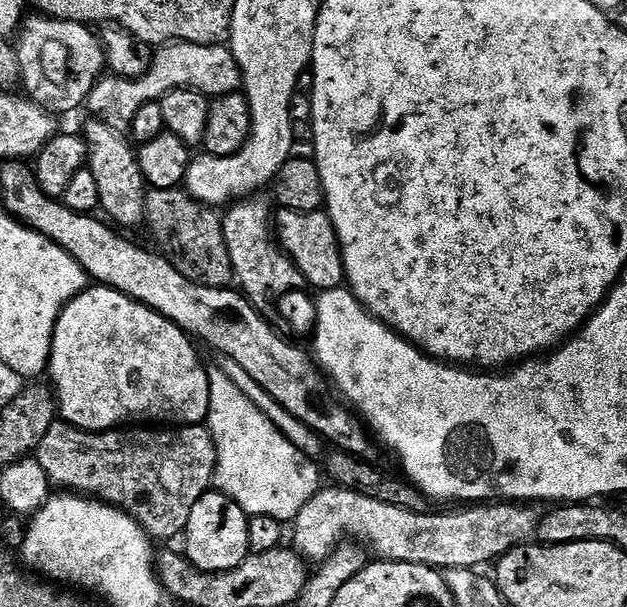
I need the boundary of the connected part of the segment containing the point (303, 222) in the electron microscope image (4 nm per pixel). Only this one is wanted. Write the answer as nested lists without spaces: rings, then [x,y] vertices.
[[[280,208],[274,216],[274,231],[280,247],[294,262],[294,266],[302,270],[302,274],[313,289],[316,287],[316,290],[325,292],[331,288],[341,287],[345,283],[342,250],[338,242],[338,234],[327,211],[299,212]]]

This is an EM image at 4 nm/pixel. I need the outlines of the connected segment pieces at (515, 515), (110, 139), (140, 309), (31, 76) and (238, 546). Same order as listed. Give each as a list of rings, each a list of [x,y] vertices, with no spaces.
[[[324,486],[321,487],[319,492],[314,494],[314,498],[310,498],[310,502],[306,502],[306,506],[302,506],[302,510],[296,516],[294,521],[294,527],[296,529],[291,529],[290,540],[294,545],[295,551],[299,552],[301,556],[304,557],[305,561],[313,562],[323,562],[340,544],[345,543],[349,538],[353,538],[355,541],[358,541],[361,545],[370,547],[376,551],[375,555],[381,560],[397,560],[398,562],[410,562],[411,564],[425,564],[431,568],[437,570],[443,570],[446,568],[475,568],[479,569],[480,564],[491,565],[493,562],[500,559],[504,556],[511,548],[518,548],[521,544],[529,543],[536,535],[536,527],[540,525],[540,516],[538,512],[535,512],[535,507],[525,506],[520,502],[484,502],[479,506],[468,506],[465,512],[444,512],[441,516],[432,516],[431,511],[426,512],[411,512],[410,510],[402,510],[398,506],[390,506],[386,502],[378,502],[374,498],[366,498],[362,494],[357,492],[347,492],[345,488],[339,486]]]
[[[88,119],[82,135],[88,143],[88,167],[97,181],[100,208],[105,217],[117,227],[134,228],[145,223],[145,198],[148,185],[141,172],[139,153],[131,139],[123,132],[107,126],[101,120]]]
[[[103,286],[85,288],[62,310],[52,339],[48,372],[59,419],[84,432],[107,432],[133,422],[155,422],[160,426],[204,424],[210,406],[209,369],[204,368],[195,347],[188,333],[174,322],[126,294]]]
[[[32,14],[21,24],[14,47],[27,99],[53,114],[83,109],[90,90],[106,72],[104,45],[99,35],[86,24]]]
[[[209,490],[202,498],[198,498],[198,502],[194,502],[194,510],[190,510],[190,522],[182,533],[183,551],[188,561],[203,572],[234,570],[250,554],[248,518],[238,502],[226,494]]]

